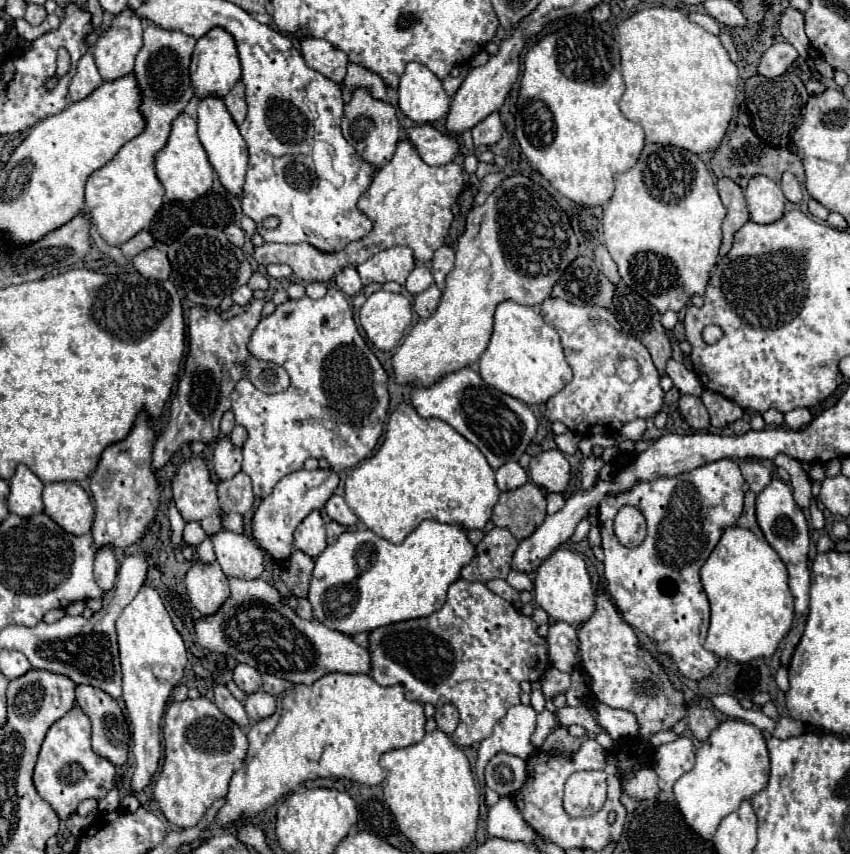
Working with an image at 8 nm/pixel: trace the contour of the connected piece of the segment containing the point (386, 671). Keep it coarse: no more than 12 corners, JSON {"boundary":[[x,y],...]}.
{"boundary":[[484,583],[368,633],[370,675],[486,739],[548,669],[538,623]]}

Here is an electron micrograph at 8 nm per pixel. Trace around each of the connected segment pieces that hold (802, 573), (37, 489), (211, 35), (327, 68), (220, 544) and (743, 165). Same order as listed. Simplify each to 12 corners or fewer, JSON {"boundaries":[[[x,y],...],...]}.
{"boundaries":[[[772,479],[756,519],[788,567],[796,615],[808,613],[808,521]],[[26,465],[10,479],[10,513],[42,513],[44,483]],[[230,33],[198,39],[190,83],[198,99],[224,97],[240,79]],[[302,39],[310,69],[342,85],[348,57],[328,41]],[[220,531],[212,543],[228,577],[262,575],[264,553],[250,537]],[[736,127],[710,167],[742,189],[754,175],[780,183],[784,171],[804,181],[792,151],[764,145]]]}

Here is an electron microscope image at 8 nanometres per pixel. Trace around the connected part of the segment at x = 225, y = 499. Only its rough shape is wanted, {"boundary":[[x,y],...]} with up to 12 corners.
{"boundary":[[246,473],[218,483],[224,513],[246,513],[254,505]]}

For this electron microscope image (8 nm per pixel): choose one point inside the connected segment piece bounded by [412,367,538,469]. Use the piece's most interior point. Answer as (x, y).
(502, 427)

